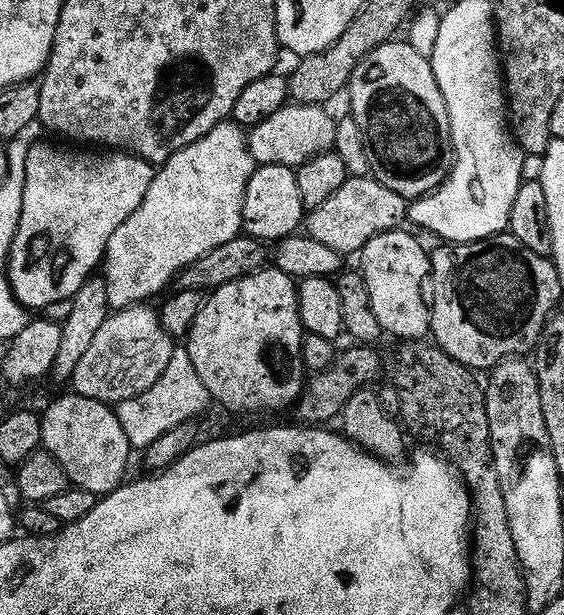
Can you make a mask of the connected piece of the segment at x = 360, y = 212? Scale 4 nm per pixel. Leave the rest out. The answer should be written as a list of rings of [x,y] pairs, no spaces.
[[[372,175],[351,176],[333,198],[309,213],[305,228],[314,240],[329,246],[329,250],[337,250],[340,256],[350,258],[354,252],[355,255],[362,253],[363,247],[373,242],[373,238],[402,229],[408,216],[409,202],[401,194],[393,194],[389,186],[381,186]]]

